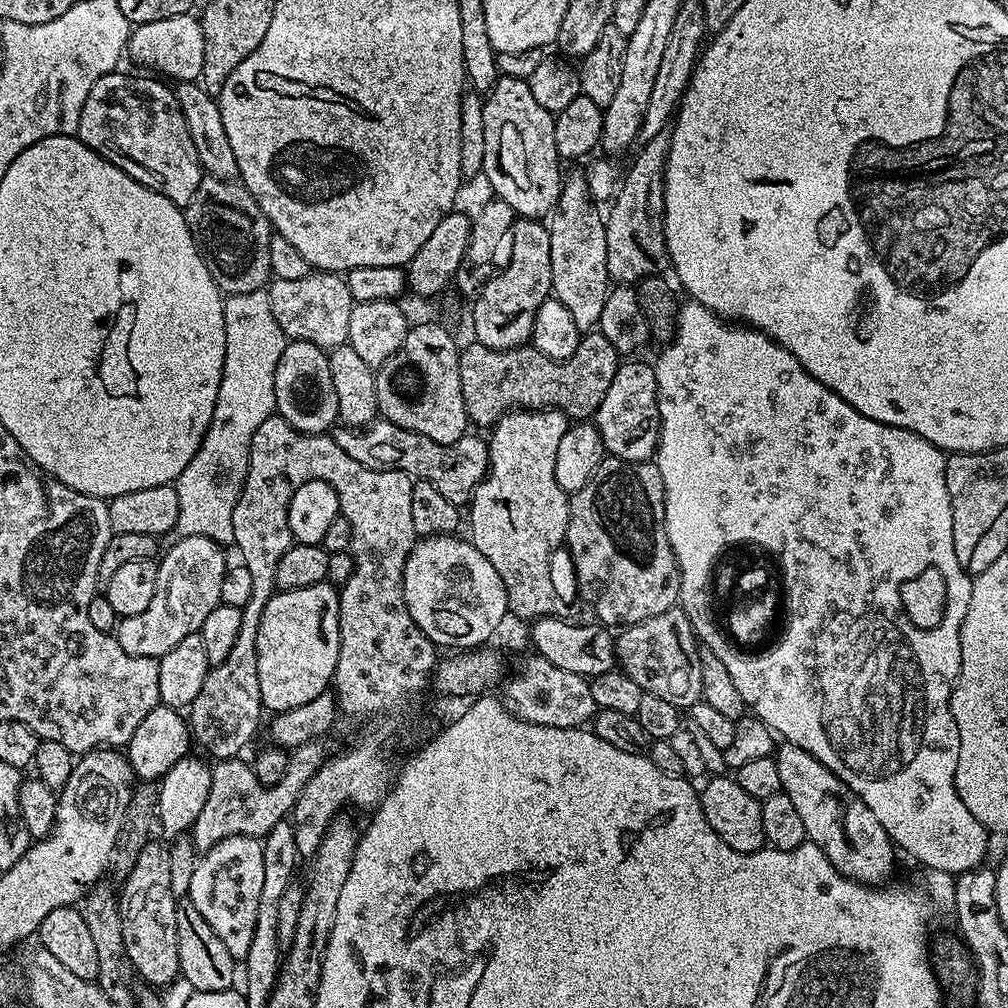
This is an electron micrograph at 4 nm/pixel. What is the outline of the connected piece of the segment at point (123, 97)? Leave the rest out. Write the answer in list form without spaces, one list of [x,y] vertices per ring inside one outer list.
[[[122,71],[107,73],[91,87],[75,135],[106,162],[130,174],[134,182],[170,198],[170,202],[186,205],[206,173],[198,162],[190,130],[186,130],[176,93],[163,79],[148,74],[127,76]]]

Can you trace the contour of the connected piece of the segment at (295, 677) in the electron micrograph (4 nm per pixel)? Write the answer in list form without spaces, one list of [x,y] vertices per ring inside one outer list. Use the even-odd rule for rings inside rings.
[[[325,582],[306,586],[302,590],[277,591],[270,598],[270,602],[266,602],[266,610],[262,610],[262,618],[258,626],[258,642],[256,643],[258,646],[258,686],[262,694],[262,705],[267,711],[269,708],[269,713],[294,710],[294,706],[306,706],[306,702],[310,702],[310,698],[318,698],[318,694],[329,691],[330,685],[333,683],[338,666],[338,646],[340,645],[340,593],[335,587],[332,589],[330,585],[331,583]]]

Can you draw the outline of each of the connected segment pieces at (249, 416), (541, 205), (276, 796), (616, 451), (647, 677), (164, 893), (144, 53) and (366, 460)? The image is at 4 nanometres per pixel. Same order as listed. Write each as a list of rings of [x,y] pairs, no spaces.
[[[267,291],[243,292],[242,294],[234,294],[233,296],[224,296],[224,325],[226,326],[226,362],[222,370],[222,382],[218,386],[218,398],[214,406],[214,414],[210,426],[204,435],[204,441],[200,444],[200,449],[194,454],[194,458],[186,466],[186,470],[182,470],[182,474],[176,481],[174,487],[178,494],[178,510],[180,517],[174,529],[177,537],[182,536],[208,536],[215,544],[228,546],[232,544],[232,535],[234,534],[234,506],[236,499],[240,497],[240,489],[243,485],[245,475],[248,470],[248,451],[252,448],[252,439],[258,430],[258,426],[262,426],[262,422],[266,422],[266,418],[270,418],[276,412],[276,399],[274,398],[274,370],[278,370],[278,358],[282,358],[282,350],[290,343],[284,331],[278,326],[278,321],[274,319],[274,314],[270,310],[270,302],[268,301]]]
[[[500,76],[496,84],[484,96],[482,134],[486,138],[486,154],[482,176],[483,179],[488,179],[488,184],[496,191],[493,193],[498,199],[515,210],[517,217],[540,220],[547,217],[556,207],[562,183],[562,171],[560,172],[562,161],[554,142],[555,125],[553,113],[547,112],[538,104],[526,80]]]
[[[319,739],[309,740],[308,743],[291,749],[286,774],[282,774],[277,784],[263,784],[251,767],[247,763],[243,764],[243,759],[216,760],[211,765],[210,794],[190,829],[190,839],[197,853],[210,851],[225,836],[263,838],[278,821],[285,819],[296,807],[296,799],[306,782],[310,782],[310,778],[314,778],[317,770],[324,765],[326,751],[320,743]]]
[[[632,358],[629,362],[621,363],[620,369],[614,374],[614,382],[610,382],[610,390],[606,390],[606,398],[602,398],[602,406],[598,406],[596,415],[594,417],[594,423],[596,428],[600,432],[600,437],[604,443],[605,453],[609,457],[615,458],[617,460],[629,460],[632,464],[639,464],[641,462],[648,462],[655,457],[657,447],[660,442],[660,415],[658,414],[658,390],[656,389],[656,370],[651,363],[643,364],[642,361],[636,360],[640,358]]]
[[[680,607],[671,608],[662,614],[654,614],[654,618],[646,618],[637,624],[629,624],[623,629],[621,636],[617,635],[614,640],[614,660],[617,665],[622,666],[622,671],[644,692],[658,694],[658,698],[666,698],[666,702],[673,704],[681,710],[691,709],[692,705],[698,703],[703,697],[702,666],[700,665],[701,645],[692,633],[690,618]]]
[[[157,842],[148,843],[138,862],[134,865],[129,876],[122,881],[118,892],[120,898],[120,913],[122,914],[122,942],[126,942],[126,954],[132,963],[133,973],[140,976],[145,985],[168,984],[172,979],[180,976],[178,962],[178,930],[176,929],[176,906],[178,898],[170,890],[170,854],[165,845]]]
[[[189,14],[135,25],[131,29],[126,52],[129,57],[132,55],[134,63],[144,67],[141,69],[151,70],[169,81],[196,82],[202,77],[202,62],[206,58],[206,42],[202,38],[202,26],[199,19]]]
[[[377,418],[359,430],[340,426],[334,432],[338,446],[342,446],[354,462],[362,462],[362,466],[371,468],[397,468],[416,480],[430,482],[442,498],[457,506],[469,503],[473,489],[488,472],[488,441],[483,435],[472,435],[465,434],[458,442],[443,444],[383,418]]]

